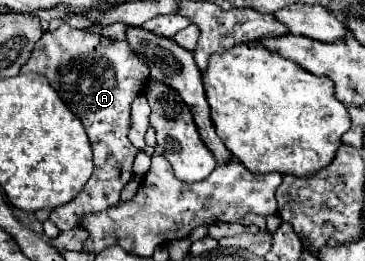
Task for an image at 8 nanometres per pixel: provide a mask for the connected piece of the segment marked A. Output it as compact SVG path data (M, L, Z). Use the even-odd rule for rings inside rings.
M61 24L57 30L43 32L41 40L33 48L31 60L21 68L21 74L29 72L47 76L49 84L59 92L69 110L81 118L93 148L95 170L91 178L71 202L57 206L49 216L49 220L65 232L79 226L83 216L103 212L121 202L121 190L133 178L133 160L139 152L127 136L131 128L131 102L149 78L149 70L127 42L109 40L99 34L71 28L69 24Z

